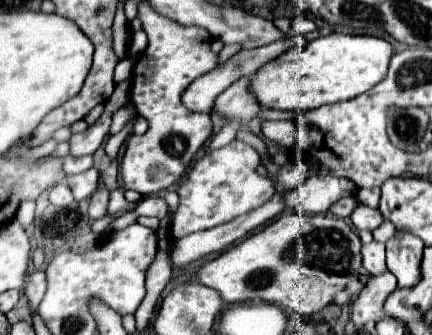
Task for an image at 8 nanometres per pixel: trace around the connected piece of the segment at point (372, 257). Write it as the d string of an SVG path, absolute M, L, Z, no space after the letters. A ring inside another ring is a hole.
M371 242L371 244L363 244L361 248L363 254L363 266L367 268L369 274L381 274L385 272L385 246L381 242Z

